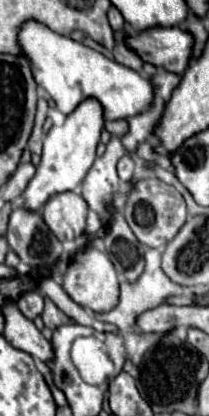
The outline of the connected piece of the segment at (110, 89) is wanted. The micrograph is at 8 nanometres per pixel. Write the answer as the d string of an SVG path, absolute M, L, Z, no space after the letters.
M26 22L20 28L18 42L34 66L36 82L46 88L62 114L70 114L86 98L96 98L104 108L106 120L120 120L146 112L154 100L154 86L148 76L144 78L140 72L122 66L68 36L56 34L40 22Z

